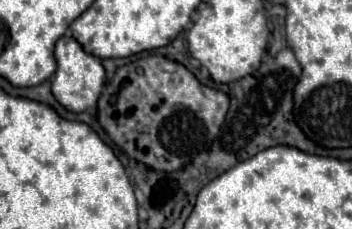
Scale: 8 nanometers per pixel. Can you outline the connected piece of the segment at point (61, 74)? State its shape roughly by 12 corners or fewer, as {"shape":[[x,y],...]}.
{"shape":[[68,33],[56,43],[54,97],[74,113],[94,107],[106,71]]}

